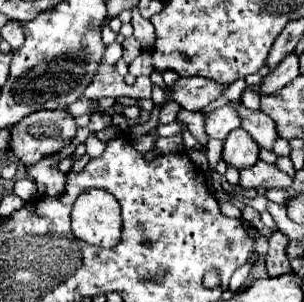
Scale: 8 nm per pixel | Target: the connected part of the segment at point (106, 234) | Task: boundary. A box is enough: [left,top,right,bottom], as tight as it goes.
[72,188,122,246]

